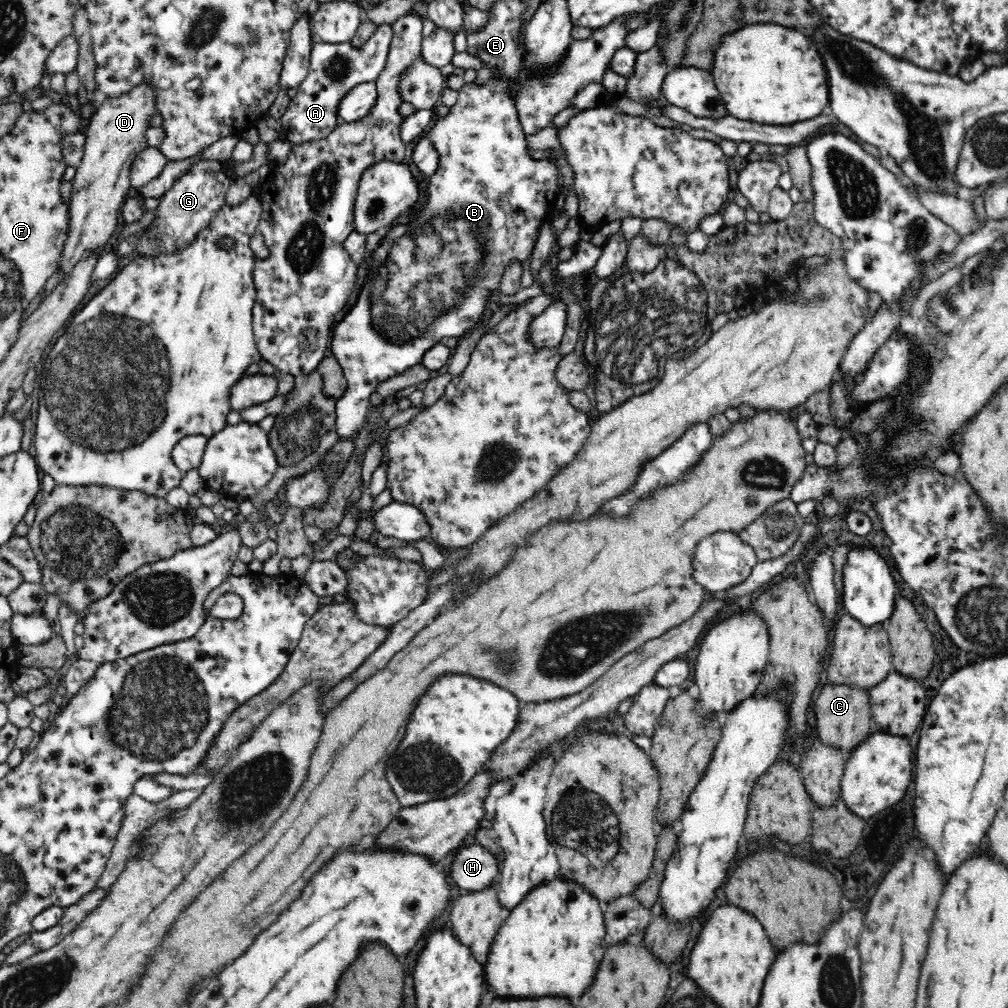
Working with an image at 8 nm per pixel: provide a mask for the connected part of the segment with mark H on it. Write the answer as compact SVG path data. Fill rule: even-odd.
M470 840L454 851L449 871L460 888L477 891L494 883L492 878L500 864L487 848Z

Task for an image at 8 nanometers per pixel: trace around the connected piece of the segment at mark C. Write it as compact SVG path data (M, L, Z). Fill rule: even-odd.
M828 681L822 686L814 703L814 714L817 720L817 734L826 745L834 745L846 755L870 732L878 730L872 719L869 689L848 684L834 684Z

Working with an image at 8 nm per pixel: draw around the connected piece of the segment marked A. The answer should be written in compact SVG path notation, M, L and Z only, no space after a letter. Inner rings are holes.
M380 24L376 25L372 36L361 48L352 47L350 42L330 44L321 41L311 46L307 77L297 86L296 95L290 99L286 112L280 118L281 138L298 144L328 136L340 123L336 115L338 101L357 84L374 82L380 74L388 58L393 34L392 25Z

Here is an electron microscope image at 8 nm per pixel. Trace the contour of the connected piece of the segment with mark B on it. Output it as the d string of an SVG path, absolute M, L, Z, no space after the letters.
M489 80L485 85L476 87L474 83L466 83L458 91L457 101L450 107L449 114L437 119L426 131L428 140L432 141L439 154L438 170L432 174L429 186L429 201L421 212L419 221L413 225L394 225L389 228L383 243L374 251L372 262L373 272L368 283L359 291L353 307L344 315L342 320L334 323L331 332L328 353L331 354L342 367L347 380L346 390L335 399L336 420L335 426L340 437L351 437L365 424L365 413L369 403L369 398L376 385L395 374L404 372L411 366L416 366L422 362L424 353L438 342L446 340L454 341L462 337L470 329L473 329L486 315L486 298L499 286L500 278L506 265L514 259L524 262L535 245L535 234L538 232L540 220L547 218L546 222L551 222L550 215L555 211L554 201L558 198L558 173L556 167L546 159L534 159L532 152L527 145L525 132L520 125L518 112L514 107L514 101L509 97L510 82L507 80Z

